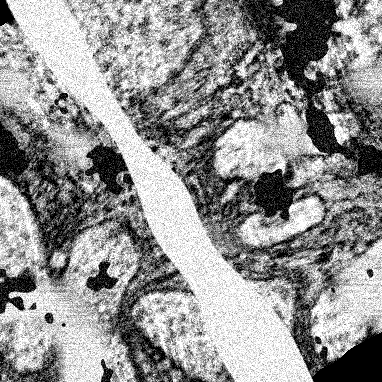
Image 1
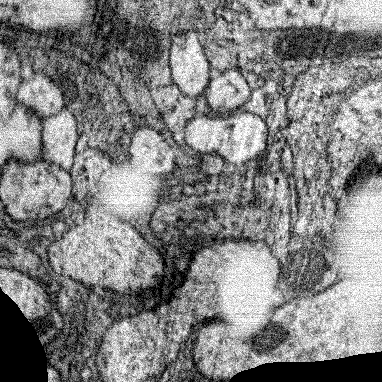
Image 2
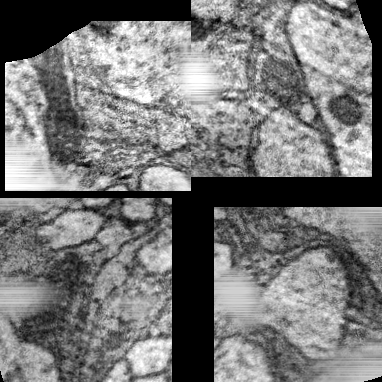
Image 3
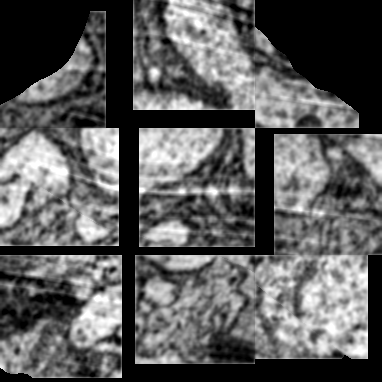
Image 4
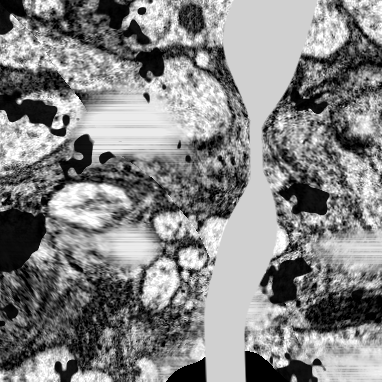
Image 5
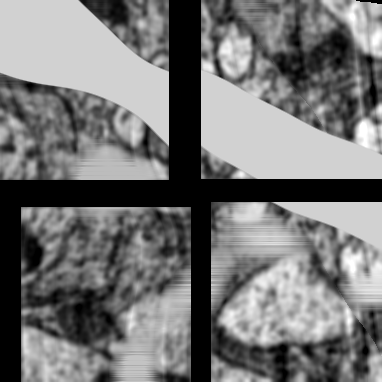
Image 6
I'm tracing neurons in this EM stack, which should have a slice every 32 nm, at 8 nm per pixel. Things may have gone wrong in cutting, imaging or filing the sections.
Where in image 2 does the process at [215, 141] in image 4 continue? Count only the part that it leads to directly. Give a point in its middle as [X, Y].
[106, 251]

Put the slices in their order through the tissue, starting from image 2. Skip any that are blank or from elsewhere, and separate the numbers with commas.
2, 6, 3, 5, 1, 4

